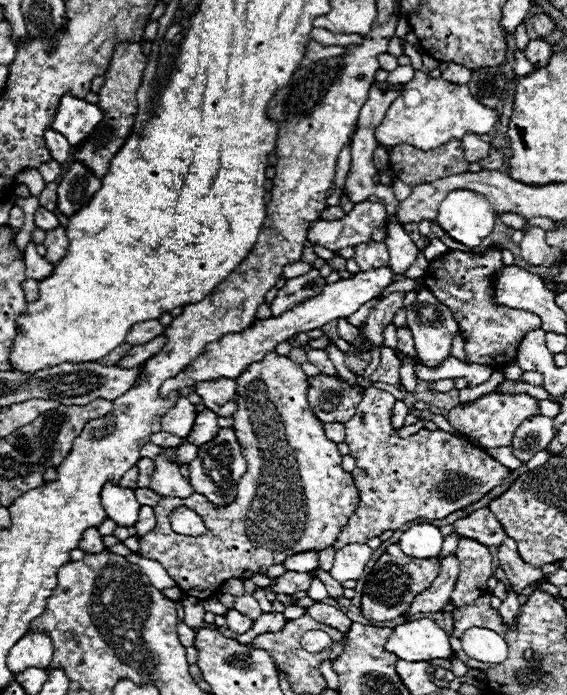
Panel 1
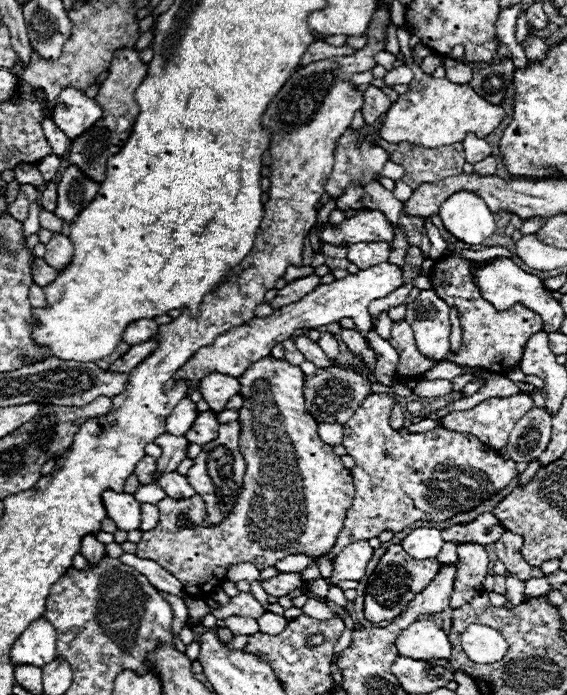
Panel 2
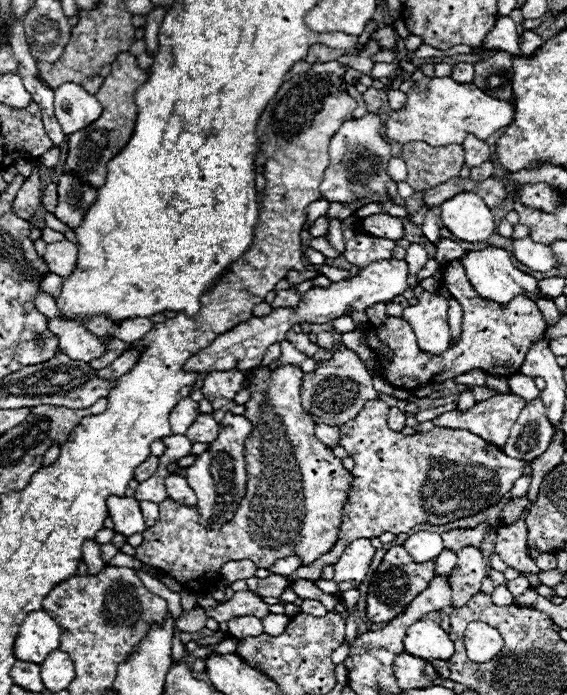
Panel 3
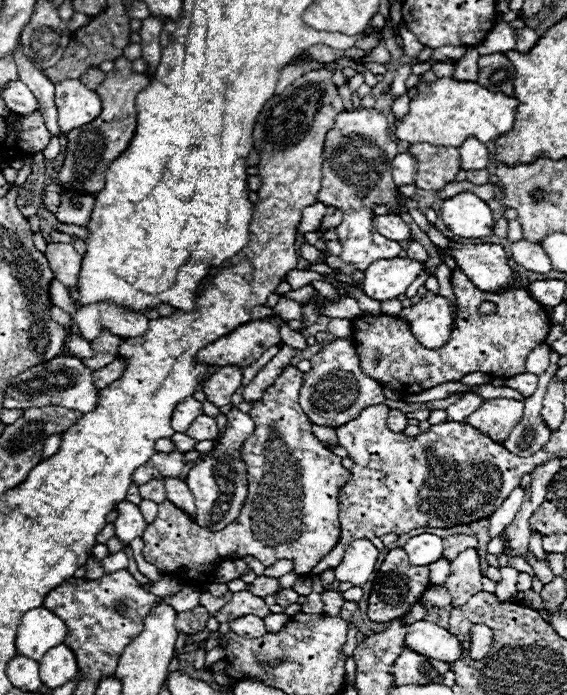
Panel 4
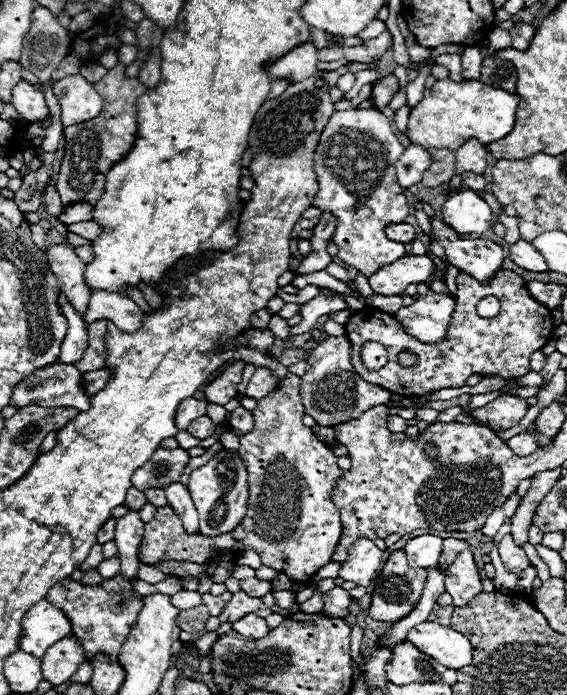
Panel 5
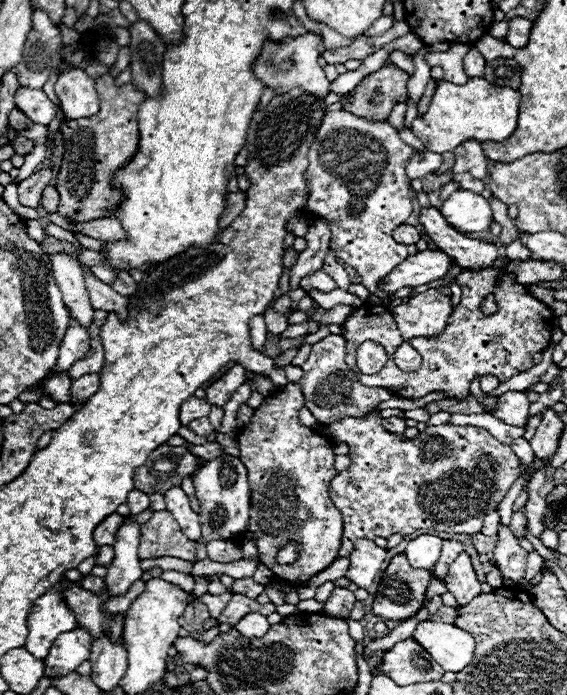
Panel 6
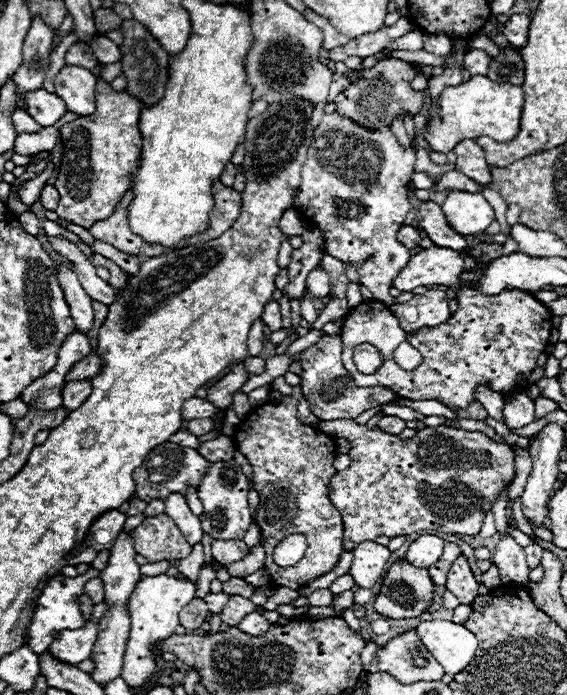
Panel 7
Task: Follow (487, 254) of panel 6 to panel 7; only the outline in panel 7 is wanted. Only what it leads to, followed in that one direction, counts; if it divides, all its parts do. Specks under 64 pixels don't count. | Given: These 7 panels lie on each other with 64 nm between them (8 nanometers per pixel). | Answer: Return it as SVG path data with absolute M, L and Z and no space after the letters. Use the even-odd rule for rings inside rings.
M432 200L420 202L416 222L438 248L452 248L452 250L456 250L460 254L466 254L464 236L452 232L452 228L448 226L448 222L444 218L442 208L438 204L434 204Z

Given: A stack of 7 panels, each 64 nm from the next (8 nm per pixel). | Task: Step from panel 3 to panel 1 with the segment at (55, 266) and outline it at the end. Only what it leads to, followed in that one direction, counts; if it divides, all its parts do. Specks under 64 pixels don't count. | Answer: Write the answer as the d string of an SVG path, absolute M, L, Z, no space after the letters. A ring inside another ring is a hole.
M60 226L56 230L48 230L46 232L46 240L44 240L44 246L46 246L46 260L50 264L58 262L60 258L66 256L66 250L68 250L68 238L66 238L66 230Z

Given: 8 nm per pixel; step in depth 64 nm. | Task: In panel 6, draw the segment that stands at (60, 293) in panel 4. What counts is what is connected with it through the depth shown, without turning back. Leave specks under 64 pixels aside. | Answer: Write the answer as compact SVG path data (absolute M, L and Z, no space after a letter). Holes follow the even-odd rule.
M72 320L72 328L68 328L62 344L60 344L60 356L56 362L56 372L66 372L70 366L80 360L90 350L90 336L84 326L80 326L76 320Z

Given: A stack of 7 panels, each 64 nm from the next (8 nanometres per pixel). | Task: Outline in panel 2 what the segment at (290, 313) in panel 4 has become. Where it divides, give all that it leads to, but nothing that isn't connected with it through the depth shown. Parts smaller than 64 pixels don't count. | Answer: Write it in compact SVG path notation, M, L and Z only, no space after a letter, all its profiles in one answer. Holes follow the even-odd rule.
M316 274L306 276L306 278L300 278L300 280L294 280L294 282L290 282L288 286L284 286L284 288L278 290L278 296L270 302L270 306L272 306L274 310L278 310L278 308L282 308L282 306L288 306L288 304L292 304L292 302L298 302L298 300L304 298L308 292L312 292L318 284L320 284L320 278L318 278Z

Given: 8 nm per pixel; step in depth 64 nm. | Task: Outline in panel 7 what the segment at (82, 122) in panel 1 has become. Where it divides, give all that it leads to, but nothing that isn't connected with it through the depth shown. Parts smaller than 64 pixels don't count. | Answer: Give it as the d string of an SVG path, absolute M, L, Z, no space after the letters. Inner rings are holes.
M66 64L54 78L54 92L68 104L68 112L88 116L96 110L96 82L90 70Z

